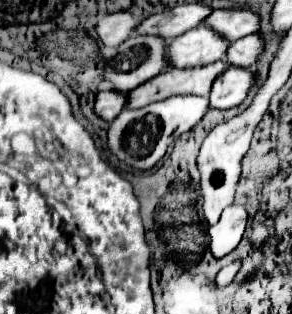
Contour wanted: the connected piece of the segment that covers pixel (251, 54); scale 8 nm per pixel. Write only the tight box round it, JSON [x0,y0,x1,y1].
[227,34,261,66]

